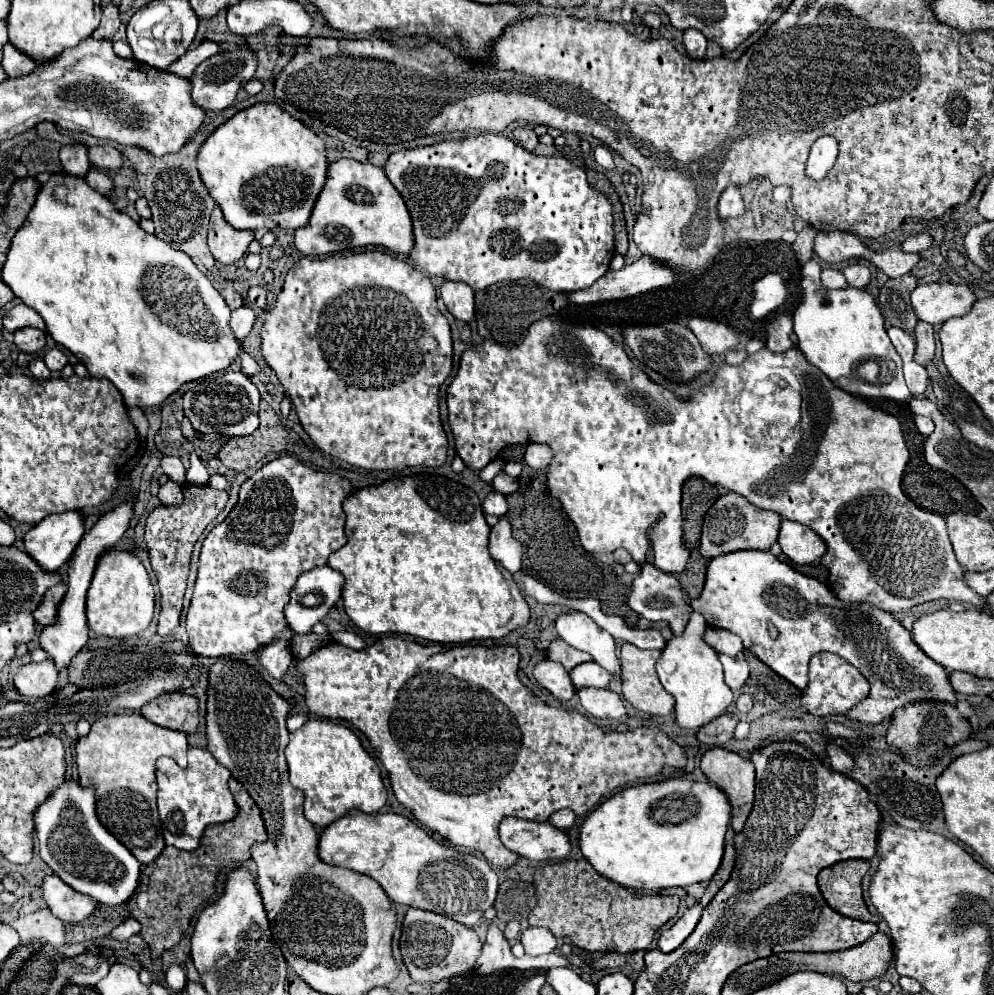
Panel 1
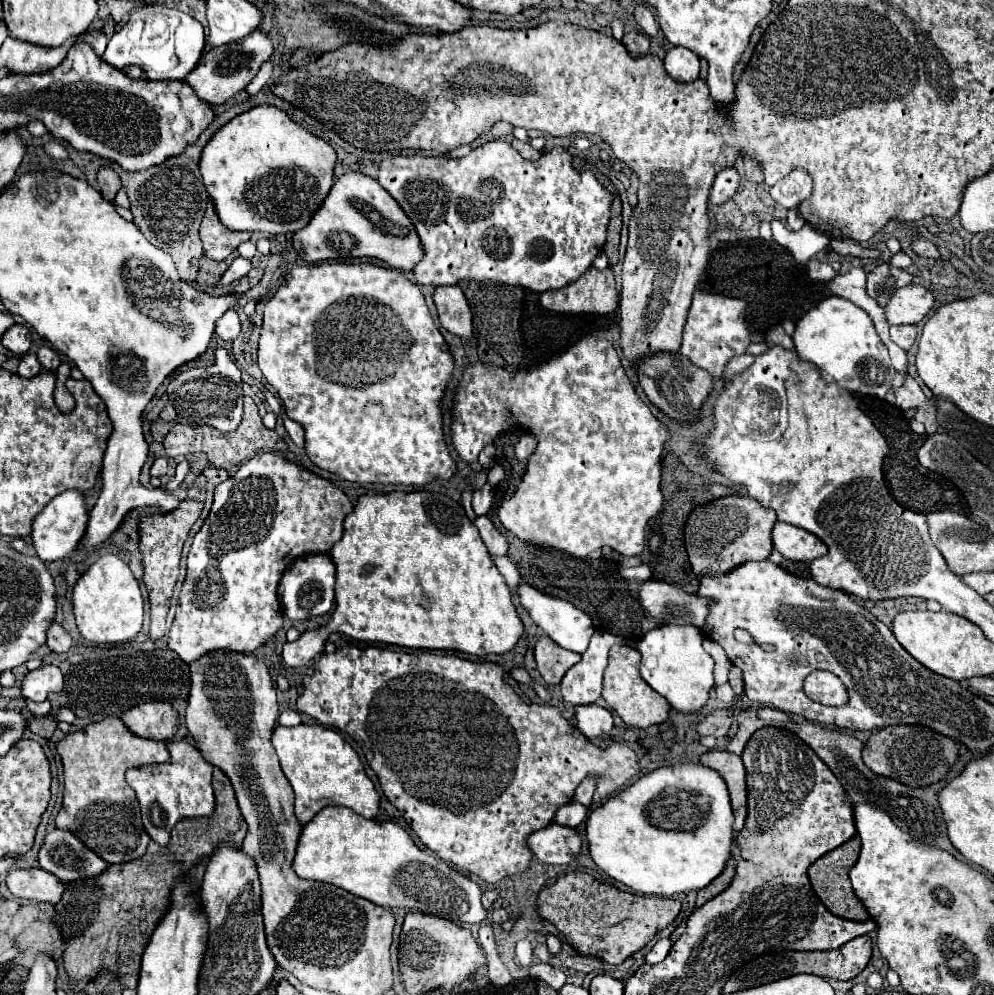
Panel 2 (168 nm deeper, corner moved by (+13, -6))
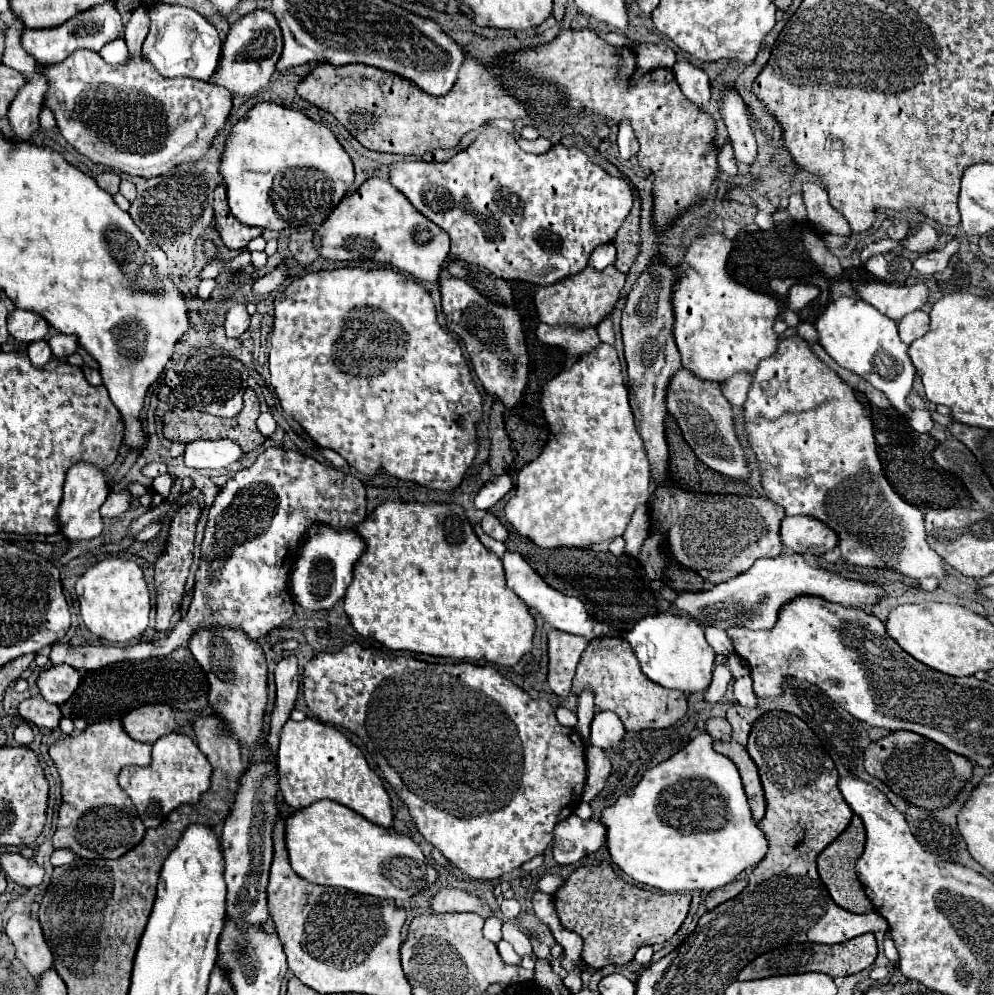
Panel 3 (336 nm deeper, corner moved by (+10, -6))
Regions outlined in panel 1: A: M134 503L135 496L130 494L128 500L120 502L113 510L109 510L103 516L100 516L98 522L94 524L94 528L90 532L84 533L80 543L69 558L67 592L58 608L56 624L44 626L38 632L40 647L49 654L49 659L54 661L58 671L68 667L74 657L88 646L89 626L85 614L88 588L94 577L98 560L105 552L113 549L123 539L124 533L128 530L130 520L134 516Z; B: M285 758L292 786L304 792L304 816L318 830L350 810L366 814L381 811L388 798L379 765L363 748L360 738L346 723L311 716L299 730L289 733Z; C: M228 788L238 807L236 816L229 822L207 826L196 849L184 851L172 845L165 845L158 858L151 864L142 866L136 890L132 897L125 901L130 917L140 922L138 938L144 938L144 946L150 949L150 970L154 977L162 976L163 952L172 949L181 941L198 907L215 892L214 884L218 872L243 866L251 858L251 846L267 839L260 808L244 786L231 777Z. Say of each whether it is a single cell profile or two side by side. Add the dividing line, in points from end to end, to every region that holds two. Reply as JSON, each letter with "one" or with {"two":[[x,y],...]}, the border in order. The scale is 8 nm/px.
{"A":"one","B":"one","C":"one"}

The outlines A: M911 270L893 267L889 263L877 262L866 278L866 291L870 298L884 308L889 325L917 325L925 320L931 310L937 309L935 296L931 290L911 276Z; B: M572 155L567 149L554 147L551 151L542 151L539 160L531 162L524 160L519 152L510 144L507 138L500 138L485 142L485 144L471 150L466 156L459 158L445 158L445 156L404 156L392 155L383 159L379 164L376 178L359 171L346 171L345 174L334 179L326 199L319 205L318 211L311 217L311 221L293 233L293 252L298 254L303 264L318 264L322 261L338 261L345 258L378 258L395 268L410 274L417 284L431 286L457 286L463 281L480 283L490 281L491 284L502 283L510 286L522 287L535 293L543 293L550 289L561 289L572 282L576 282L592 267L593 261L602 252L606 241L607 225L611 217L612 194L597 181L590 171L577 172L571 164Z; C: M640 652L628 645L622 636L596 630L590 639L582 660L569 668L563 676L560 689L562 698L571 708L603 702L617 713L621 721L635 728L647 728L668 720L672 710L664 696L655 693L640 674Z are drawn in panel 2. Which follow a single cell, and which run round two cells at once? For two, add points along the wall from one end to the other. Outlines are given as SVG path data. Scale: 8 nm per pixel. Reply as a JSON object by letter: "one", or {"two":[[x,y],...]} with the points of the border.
{"A":{"two":[[915,281],[900,287],[887,300],[884,309]]},"B":{"two":[[375,179],[411,222],[423,250],[422,257],[412,267],[410,274]]},"C":{"two":[[625,642],[614,644],[608,651],[607,665],[601,683],[601,701]]}}

